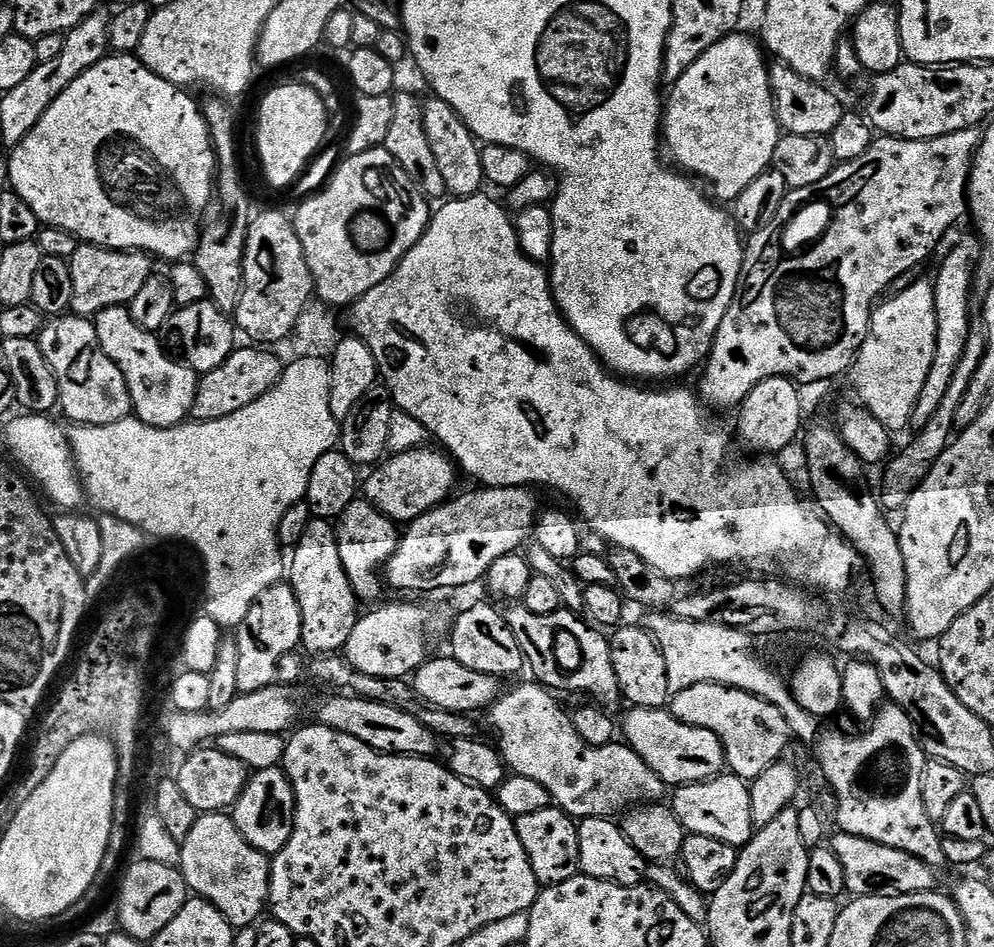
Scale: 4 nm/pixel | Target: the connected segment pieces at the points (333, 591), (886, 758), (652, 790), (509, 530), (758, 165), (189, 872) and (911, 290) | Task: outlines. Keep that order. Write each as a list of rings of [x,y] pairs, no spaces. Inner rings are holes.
[[[314,518],[310,526],[306,526],[306,534],[302,534],[302,542],[296,544],[291,556],[290,583],[302,610],[300,643],[303,651],[313,652],[311,655],[316,658],[339,653],[356,625],[358,597],[342,566],[342,554],[338,554],[336,524]]]
[[[888,702],[865,728],[868,729],[861,736],[825,731],[816,748],[820,754],[820,768],[824,771],[833,794],[836,795],[836,820],[840,823],[839,831],[873,840],[882,846],[906,850],[906,854],[914,854],[919,860],[925,860],[933,870],[939,869],[939,864],[945,863],[942,836],[937,825],[926,814],[926,806],[922,806],[922,774],[926,757],[920,749],[920,741],[916,738],[916,730],[912,727],[910,718],[897,704]]]
[[[531,683],[520,684],[509,692],[507,689],[486,712],[496,731],[495,743],[500,756],[515,775],[534,778],[534,782],[546,786],[553,805],[580,820],[588,820],[591,816],[616,818],[627,813],[630,806],[654,804],[665,799],[664,780],[638,758],[633,748],[623,742],[601,748],[582,742],[578,730],[574,730],[571,715],[560,709],[557,697],[543,684]]]
[[[477,487],[477,492],[453,495],[434,510],[414,518],[403,529],[400,544],[386,565],[386,584],[400,592],[440,592],[443,588],[468,588],[487,577],[490,566],[498,558],[506,558],[523,549],[533,535],[538,507],[531,487],[490,488]]]
[[[733,34],[722,38],[714,46],[710,46],[710,50],[706,50],[706,54],[702,54],[702,58],[698,58],[698,62],[694,62],[694,66],[690,66],[690,70],[686,70],[686,74],[682,74],[682,78],[678,78],[676,84],[671,85],[669,94],[666,96],[666,103],[662,108],[662,144],[668,152],[673,156],[675,167],[683,170],[685,173],[691,174],[693,177],[699,178],[707,187],[712,187],[711,195],[717,201],[735,202],[744,190],[760,175],[772,168],[772,159],[774,158],[774,150],[778,146],[782,135],[780,120],[776,116],[776,103],[772,101],[772,77],[770,75],[769,61],[764,61],[766,52],[759,43],[756,44],[748,36],[740,36],[741,34]]]
[[[224,812],[197,815],[194,830],[190,830],[180,845],[178,867],[189,889],[199,899],[209,900],[223,914],[226,922],[232,924],[233,929],[251,929],[265,915],[272,873],[270,857],[242,838],[231,815]]]
[[[920,280],[917,284],[912,284],[909,288],[904,288],[897,294],[893,300],[885,299],[883,302],[877,303],[872,314],[872,325],[868,328],[868,337],[864,340],[864,345],[857,352],[855,360],[852,361],[850,369],[850,377],[852,376],[852,384],[856,387],[859,403],[865,408],[870,409],[874,414],[874,418],[878,418],[878,422],[882,422],[889,430],[897,430],[896,428],[908,428],[912,423],[912,411],[918,402],[918,394],[922,394],[922,386],[926,386],[926,374],[930,374],[930,362],[934,362],[934,346],[936,345],[936,311],[934,310],[934,290],[929,281]]]

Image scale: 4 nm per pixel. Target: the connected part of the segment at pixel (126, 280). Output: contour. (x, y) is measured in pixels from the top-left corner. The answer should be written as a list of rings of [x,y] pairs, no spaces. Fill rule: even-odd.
[[[81,242],[68,261],[70,278],[74,278],[71,315],[95,318],[107,308],[131,305],[138,290],[142,290],[142,286],[146,286],[146,282],[153,276],[152,264],[154,265],[153,257],[147,252],[119,252],[113,248]]]

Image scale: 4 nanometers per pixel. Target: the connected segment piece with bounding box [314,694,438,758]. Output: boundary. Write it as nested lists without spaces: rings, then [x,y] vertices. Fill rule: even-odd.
[[[332,694],[329,700],[320,704],[314,716],[315,723],[326,726],[330,730],[338,730],[347,736],[358,738],[358,742],[366,742],[379,752],[389,752],[392,756],[427,756],[435,757],[438,737],[427,729],[417,718],[404,714],[391,706],[378,702],[363,700],[353,694]]]

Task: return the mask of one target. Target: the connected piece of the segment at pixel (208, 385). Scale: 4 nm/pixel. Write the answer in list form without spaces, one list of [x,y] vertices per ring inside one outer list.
[[[248,346],[252,348],[237,347],[226,362],[222,362],[220,368],[215,368],[200,376],[200,384],[196,387],[196,397],[192,407],[191,419],[197,420],[217,420],[226,418],[230,414],[235,414],[237,410],[242,410],[250,406],[250,402],[258,402],[266,390],[270,390],[280,380],[281,374],[285,370],[285,365],[280,364],[280,360],[275,356],[275,351],[265,350],[260,346]]]

